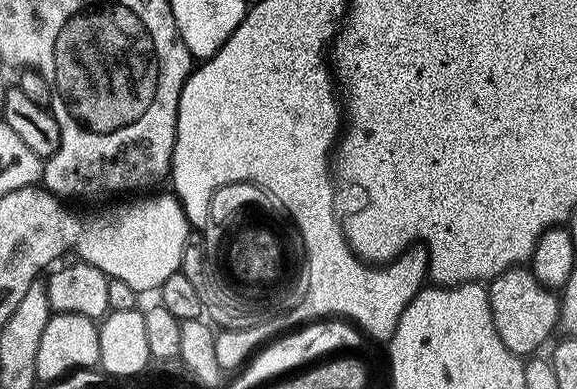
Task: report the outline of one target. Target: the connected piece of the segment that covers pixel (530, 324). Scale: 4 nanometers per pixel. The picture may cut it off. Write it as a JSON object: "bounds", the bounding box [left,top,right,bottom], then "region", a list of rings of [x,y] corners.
{"bounds":[487,268,561,355],"region":[[[528,268],[509,269],[494,277],[487,285],[491,315],[495,319],[495,331],[503,339],[503,347],[518,355],[533,355],[559,325],[561,303],[558,294],[537,281]]]}

